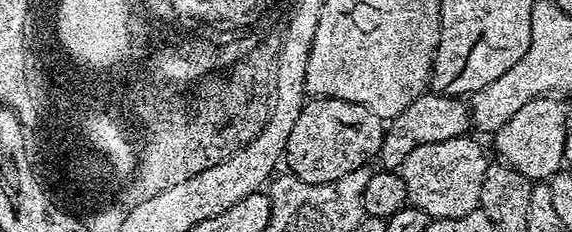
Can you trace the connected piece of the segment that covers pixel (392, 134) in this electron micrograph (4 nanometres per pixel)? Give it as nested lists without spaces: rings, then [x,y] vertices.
[[[425,92],[420,97],[414,99],[409,106],[399,114],[397,118],[391,119],[387,123],[384,139],[380,145],[380,152],[378,155],[378,162],[381,162],[381,167],[384,168],[398,168],[404,162],[406,156],[418,148],[422,144],[434,144],[442,140],[450,140],[451,138],[458,138],[467,135],[470,130],[470,110],[467,105],[464,106],[459,97],[449,96],[443,92]]]

